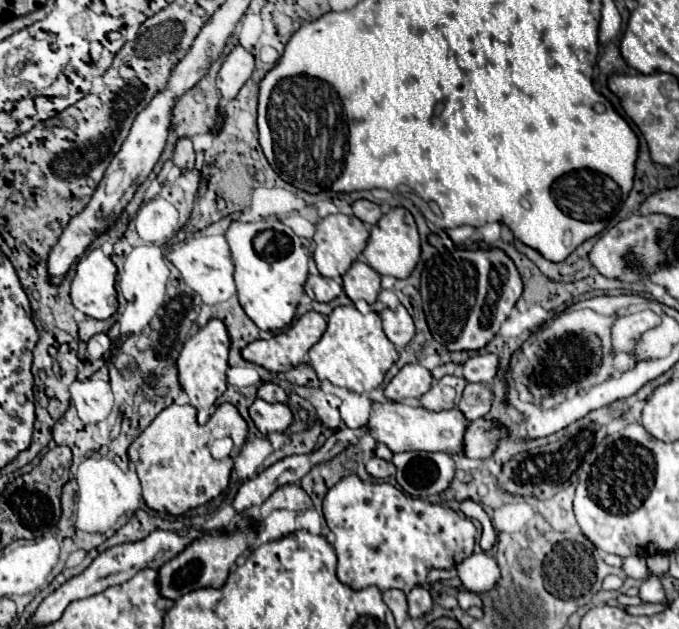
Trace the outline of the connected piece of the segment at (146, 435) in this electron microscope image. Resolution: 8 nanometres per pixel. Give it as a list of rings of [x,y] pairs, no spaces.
[[[172,404],[166,410],[162,410],[154,418],[154,422],[130,446],[130,460],[136,464],[138,478],[142,482],[142,490],[144,490],[146,506],[160,512],[160,514],[166,512],[172,516],[180,516],[180,514],[184,514],[184,512],[200,506],[200,504],[206,504],[208,500],[212,500],[216,496],[220,496],[230,482],[232,460],[216,460],[210,456],[208,444],[216,438],[232,438],[236,448],[240,448],[248,438],[248,424],[232,404],[220,404],[204,426],[200,426],[196,422],[196,410],[192,406]]]

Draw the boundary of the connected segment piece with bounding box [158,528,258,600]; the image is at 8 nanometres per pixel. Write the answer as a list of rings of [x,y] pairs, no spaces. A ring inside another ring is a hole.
[[[220,528],[206,530],[200,540],[192,540],[184,552],[176,554],[168,564],[164,564],[160,572],[160,596],[168,600],[176,600],[196,588],[222,588],[224,580],[228,578],[230,566],[236,562],[236,558],[248,550],[258,536],[252,536],[252,532],[240,532],[240,536],[220,536]]]

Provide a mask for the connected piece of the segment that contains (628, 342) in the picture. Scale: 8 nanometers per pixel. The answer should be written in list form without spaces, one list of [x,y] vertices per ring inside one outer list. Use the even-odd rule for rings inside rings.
[[[652,310],[618,315],[611,330],[612,349],[615,354],[627,352],[632,354],[636,350],[638,340],[644,332],[660,324],[660,316]]]

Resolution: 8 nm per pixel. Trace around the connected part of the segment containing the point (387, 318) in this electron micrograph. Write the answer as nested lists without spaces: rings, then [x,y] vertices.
[[[400,306],[398,310],[384,310],[380,314],[382,324],[384,324],[384,334],[388,336],[388,340],[396,346],[396,348],[404,348],[412,336],[414,336],[414,322],[410,318],[410,314],[406,312],[404,306]]]

